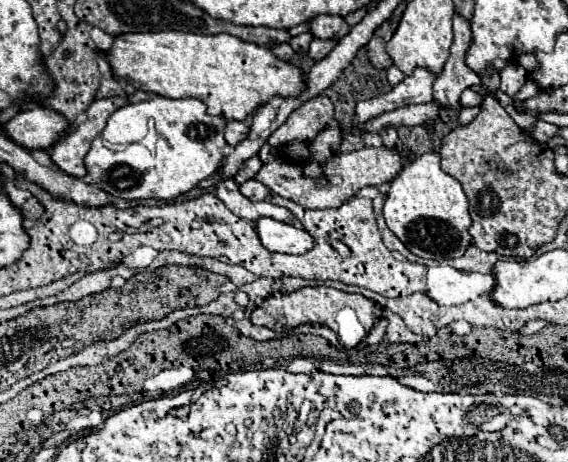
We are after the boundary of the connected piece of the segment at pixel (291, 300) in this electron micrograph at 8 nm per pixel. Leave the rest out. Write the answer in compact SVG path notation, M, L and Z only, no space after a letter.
M304 287L304 289L298 289L294 293L284 293L284 295L278 295L278 297L268 297L260 307L256 307L252 311L252 325L258 325L258 327L268 327L272 331L286 331L286 329L294 329L298 325L304 325L304 323L320 323L320 325L326 325L330 327L332 331L336 331L336 313L342 309L342 307L352 307L360 319L360 323L364 325L366 331L370 331L376 323L376 305L372 301L368 301L366 297L362 295L352 295L352 293L344 293L344 291L338 291L338 289L332 289L332 287Z

